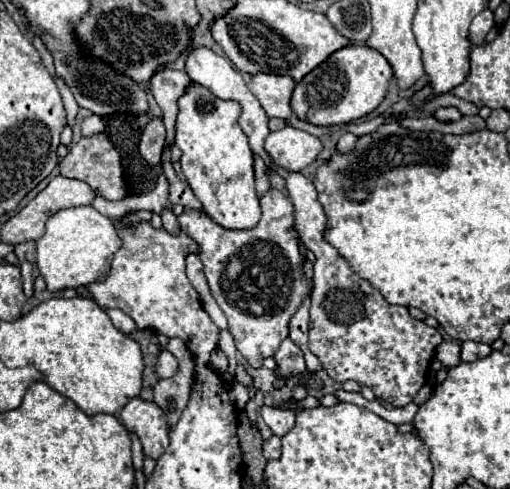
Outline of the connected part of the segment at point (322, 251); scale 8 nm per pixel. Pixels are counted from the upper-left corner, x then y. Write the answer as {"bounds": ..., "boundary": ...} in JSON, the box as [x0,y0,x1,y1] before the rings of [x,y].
{"bounds":[273,165,443,407],"boundary":[[[273,165],[285,179],[287,193],[295,205],[295,229],[307,249],[317,257],[313,291],[311,291],[311,323],[309,323],[309,349],[317,355],[323,369],[337,383],[347,379],[375,391],[377,399],[403,407],[413,401],[425,383],[425,375],[437,345],[443,341],[439,331],[413,319],[401,305],[391,305],[383,295],[365,279],[361,279],[339,251],[327,243],[327,217],[317,199],[311,179],[303,173],[293,173]]]}

